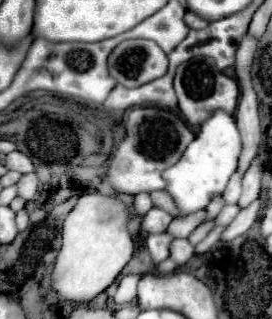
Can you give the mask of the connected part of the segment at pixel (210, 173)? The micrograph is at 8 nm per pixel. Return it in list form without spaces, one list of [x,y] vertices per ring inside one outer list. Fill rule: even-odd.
[[[216,111],[196,133],[196,139],[188,145],[182,159],[164,171],[164,191],[172,195],[172,201],[178,209],[178,217],[188,217],[196,211],[206,209],[206,205],[224,191],[230,175],[236,171],[240,149],[242,143],[234,117],[224,111]]]

